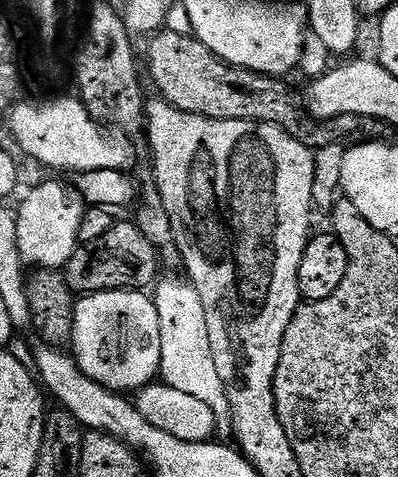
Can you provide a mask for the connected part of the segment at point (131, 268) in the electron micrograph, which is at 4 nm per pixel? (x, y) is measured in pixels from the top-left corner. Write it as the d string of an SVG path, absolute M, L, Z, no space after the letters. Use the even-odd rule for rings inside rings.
M134 222L119 223L104 235L97 236L92 243L85 243L76 246L65 268L67 284L72 291L98 293L104 289L147 289L151 282L150 287L156 282L155 266L160 266L161 260L155 246L140 235Z

